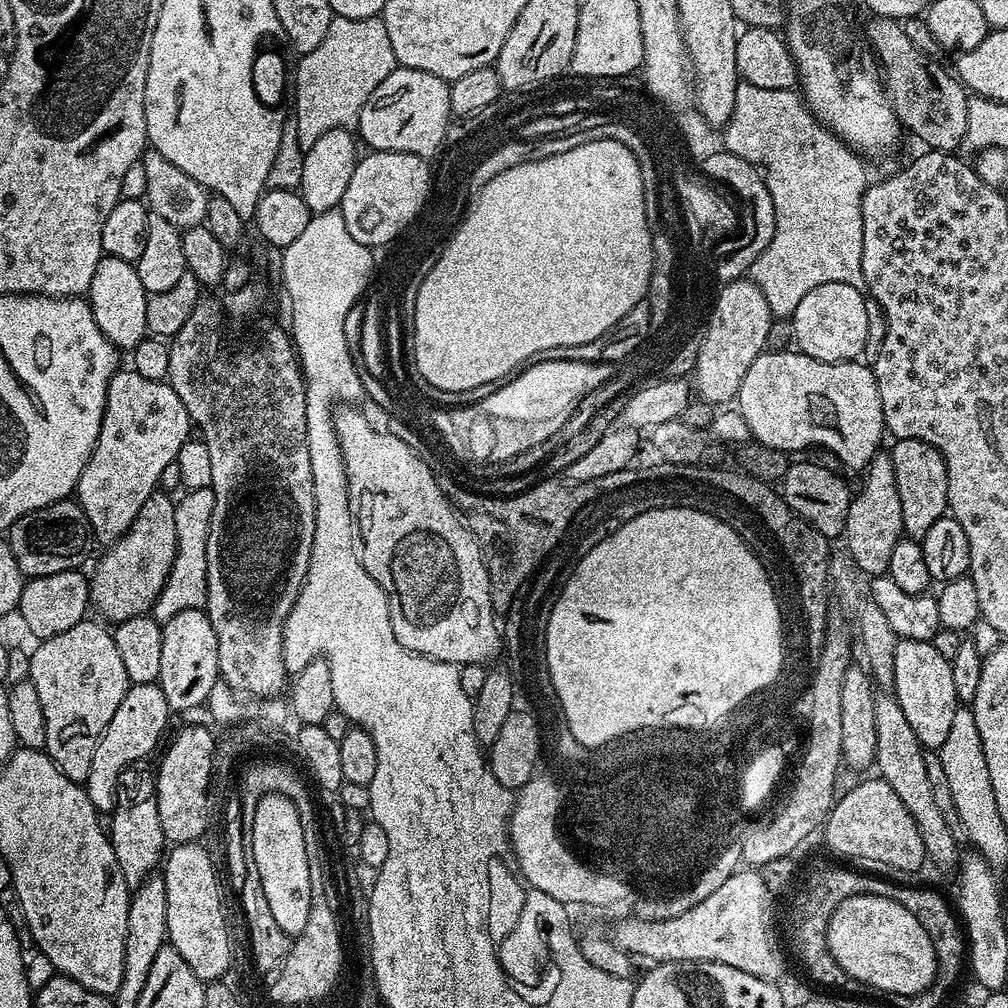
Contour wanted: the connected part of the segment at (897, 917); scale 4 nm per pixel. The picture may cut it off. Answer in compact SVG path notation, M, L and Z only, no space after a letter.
M855 896L846 898L832 911L828 920L828 949L834 954L834 962L842 966L845 977L849 981L857 980L864 988L877 988L882 994L889 997L913 996L926 990L936 977L936 947L922 930L922 922L906 906L894 902L890 898L881 896Z

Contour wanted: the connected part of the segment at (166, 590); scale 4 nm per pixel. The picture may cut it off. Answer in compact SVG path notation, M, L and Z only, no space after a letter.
M194 489L185 491L184 497L176 500L174 510L174 527L178 532L176 557L172 563L170 574L166 578L166 586L162 586L162 594L158 594L151 615L163 622L182 610L204 608L208 599L208 571L206 570L206 538L210 530L210 518L214 514L214 490Z

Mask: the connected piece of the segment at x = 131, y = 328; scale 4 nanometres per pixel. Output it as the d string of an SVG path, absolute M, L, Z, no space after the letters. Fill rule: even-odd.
M101 256L98 267L94 270L94 278L90 278L90 286L86 293L86 299L92 305L94 322L98 324L98 330L111 342L118 350L131 350L138 346L148 336L148 327L146 326L146 302L149 293L142 286L142 281L138 279L138 270L135 264L122 262L122 258L113 256Z

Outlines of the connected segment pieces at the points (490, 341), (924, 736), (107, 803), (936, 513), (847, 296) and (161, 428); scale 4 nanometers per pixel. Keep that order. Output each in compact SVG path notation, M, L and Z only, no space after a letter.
M613 140L579 144L574 146L574 150L566 150L566 154L554 154L538 162L526 162L522 166L502 170L498 178L490 178L490 182L482 186L454 231L447 237L440 257L417 290L414 346L410 356L415 361L418 376L421 376L419 379L430 386L438 386L438 390L451 392L496 384L515 373L525 362L531 361L534 354L542 350L554 350L554 346L582 346L582 342L594 342L594 338L598 338L598 334L606 334L606 330L610 330L610 326L614 326L622 314L630 314L635 304L647 297L652 274L652 238L648 228L650 208L644 198L643 186L642 174L634 154L630 154L622 142Z
M897 639L894 650L894 695L906 721L917 735L918 742L925 750L939 750L950 734L950 725L958 707L951 660L942 658L930 640Z
M159 683L132 684L129 687L118 710L114 710L114 718L110 718L106 730L100 735L100 741L94 750L94 762L90 762L86 791L97 812L112 812L117 807L116 783L119 785L125 770L143 761L140 760L143 756L151 757L154 742L158 742L158 734L162 734L169 723L170 709Z
M896 440L890 449L898 499L902 502L902 526L909 540L923 540L926 530L948 512L948 475L939 448L921 440Z
M846 282L814 286L814 290L798 302L798 310L790 318L795 347L810 358L831 364L863 357L868 337L868 306L865 293Z
M117 370L110 378L98 442L78 478L74 493L76 503L86 514L93 537L99 543L101 540L101 545L113 544L115 540L122 538L122 534L126 534L134 518L138 518L138 510L142 510L146 498L150 498L150 494L157 491L162 470L176 462L176 456L183 444L190 439L188 431L193 431L193 428L186 406L182 406L182 398L174 394L171 384L142 378L142 374L131 370Z

